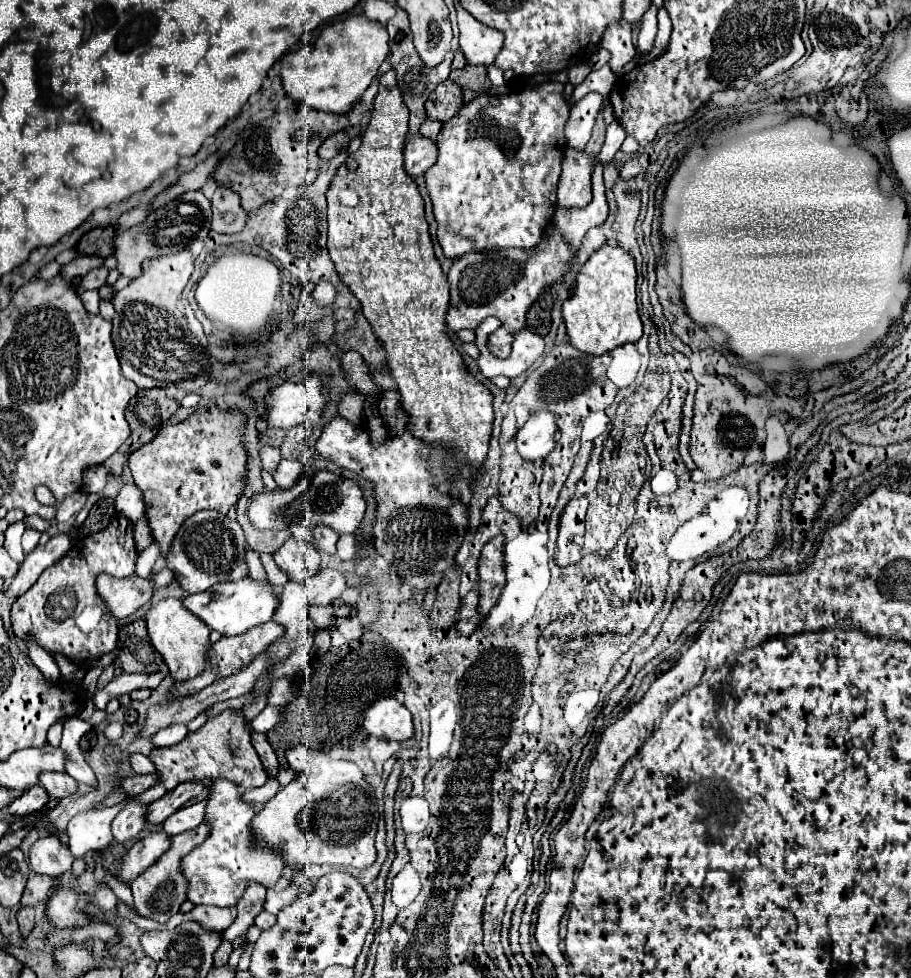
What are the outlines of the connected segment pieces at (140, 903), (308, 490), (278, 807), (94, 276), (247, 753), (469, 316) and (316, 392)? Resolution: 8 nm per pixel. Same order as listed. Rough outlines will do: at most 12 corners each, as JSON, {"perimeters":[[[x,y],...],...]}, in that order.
{"perimeters":[[[205,824],[173,836],[169,852],[131,882],[141,916],[165,924],[185,902],[179,862]],[[321,470],[289,488],[253,494],[249,522],[285,530],[313,522],[353,534],[361,488]],[[307,746],[251,820],[285,866],[367,868],[377,800],[363,772]],[[93,268],[87,272],[79,290],[91,290],[103,286],[107,280],[107,270]],[[239,712],[149,754],[159,782],[227,778],[263,786],[267,772]],[[559,230],[533,250],[485,250],[447,274],[447,328],[487,316],[505,336],[575,252]],[[321,374],[273,388],[265,422],[317,422],[327,402]]]}

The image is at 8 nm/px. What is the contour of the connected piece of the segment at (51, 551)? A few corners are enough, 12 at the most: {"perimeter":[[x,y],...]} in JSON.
{"perimeter":[[67,534],[25,554],[17,576],[3,592],[19,598],[43,570],[71,548]]}

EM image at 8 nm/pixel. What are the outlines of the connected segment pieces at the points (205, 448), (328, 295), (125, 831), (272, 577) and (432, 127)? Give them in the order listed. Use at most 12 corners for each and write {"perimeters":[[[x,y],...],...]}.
{"perimeters":[[[197,408],[129,456],[163,556],[243,494],[239,412]],[[321,282],[315,288],[315,300],[327,306],[335,300],[331,282]],[[131,802],[115,816],[117,844],[145,828],[147,804]],[[259,554],[268,580],[282,588],[288,576],[275,564],[273,554]],[[425,120],[419,128],[421,136],[435,138],[441,130],[439,120]]]}

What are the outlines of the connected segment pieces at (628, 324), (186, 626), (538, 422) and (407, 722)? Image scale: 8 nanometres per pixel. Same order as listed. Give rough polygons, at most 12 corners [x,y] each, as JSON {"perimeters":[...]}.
{"perimeters":[[[601,246],[563,302],[569,342],[601,356],[637,342],[631,254]],[[179,598],[145,614],[173,680],[207,668],[209,628]],[[533,412],[515,436],[517,452],[531,462],[555,448],[557,424]],[[395,698],[373,702],[363,728],[385,740],[413,736],[411,712]]]}

